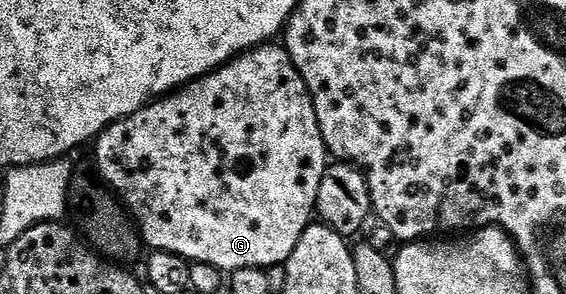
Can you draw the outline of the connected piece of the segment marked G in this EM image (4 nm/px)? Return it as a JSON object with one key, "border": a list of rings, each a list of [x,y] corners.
{"border":[[[264,44],[255,47],[254,50],[247,50],[240,54],[237,58],[232,58],[224,66],[217,70],[212,70],[210,74],[206,74],[204,78],[197,78],[193,82],[187,83],[186,86],[180,86],[178,90],[163,95],[162,98],[156,98],[147,103],[137,112],[133,112],[124,118],[118,118],[112,122],[110,126],[106,126],[100,133],[98,138],[94,139],[93,147],[95,146],[95,162],[97,173],[116,195],[125,203],[134,223],[139,227],[139,233],[146,245],[152,251],[164,250],[165,252],[173,252],[177,256],[187,259],[188,262],[200,262],[201,264],[213,264],[219,270],[230,272],[232,270],[240,270],[241,268],[257,268],[258,266],[268,268],[273,265],[281,265],[286,263],[287,257],[293,252],[293,248],[297,248],[297,240],[301,240],[301,236],[305,232],[305,228],[312,225],[313,219],[316,217],[315,205],[317,204],[317,192],[321,192],[321,180],[325,176],[329,165],[329,151],[327,145],[323,143],[321,136],[321,124],[317,120],[317,108],[313,108],[313,100],[309,88],[305,84],[305,80],[301,80],[301,72],[297,72],[297,68],[293,64],[293,60],[287,55],[286,49],[282,45]]]}

